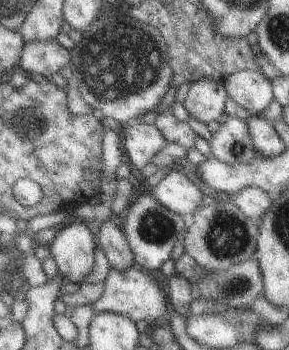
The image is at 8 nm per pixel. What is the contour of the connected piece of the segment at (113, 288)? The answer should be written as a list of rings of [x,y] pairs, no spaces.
[[[137,265],[126,270],[110,268],[104,281],[105,290],[102,297],[92,306],[95,313],[114,312],[127,315],[135,322],[142,319],[160,323],[167,319],[166,300],[167,295],[155,279],[148,276],[146,270]]]

